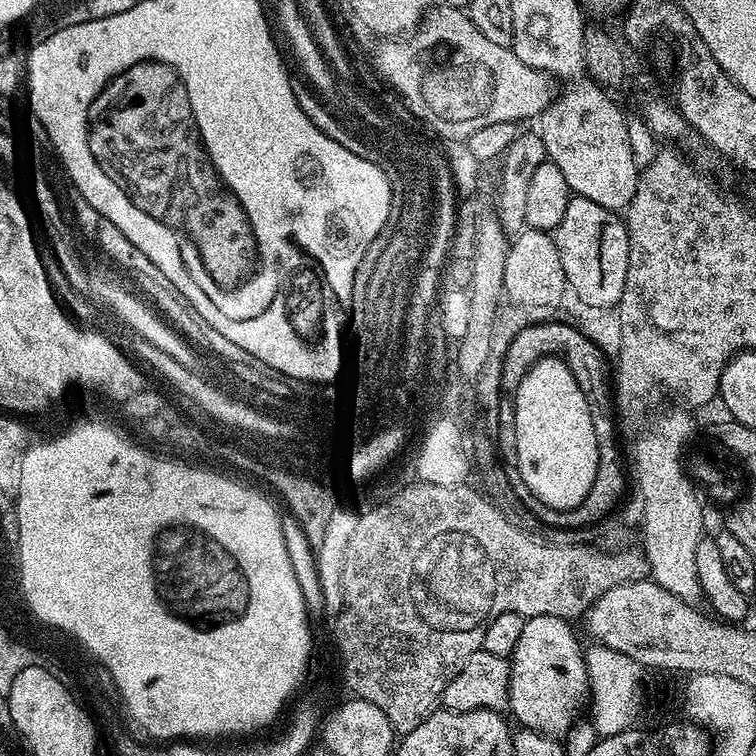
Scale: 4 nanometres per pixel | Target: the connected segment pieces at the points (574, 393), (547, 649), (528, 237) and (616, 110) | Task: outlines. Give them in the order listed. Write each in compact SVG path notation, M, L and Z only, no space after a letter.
M557 355L542 356L527 371L514 391L517 424L517 462L522 482L554 510L577 508L594 486L600 445L594 434L590 408L577 373Z
M529 616L522 626L518 644L510 655L510 694L507 711L512 712L511 719L520 723L524 730L543 732L553 738L564 738L572 728L572 723L580 716L580 707L585 707L589 699L588 671L584 661L584 648L576 637L573 625L557 616Z
M525 228L509 243L504 271L504 295L520 308L556 308L564 300L568 283L558 258L558 246L549 233Z
M572 80L564 93L557 95L552 103L544 107L538 117L538 131L547 159L558 170L562 170L566 178L569 193L590 198L590 202L598 202L598 206L606 206L613 210L627 209L628 203L636 193L638 164L636 168L636 152L632 149L632 136L628 133L628 120L624 112L611 100L609 93L601 88L595 80Z

